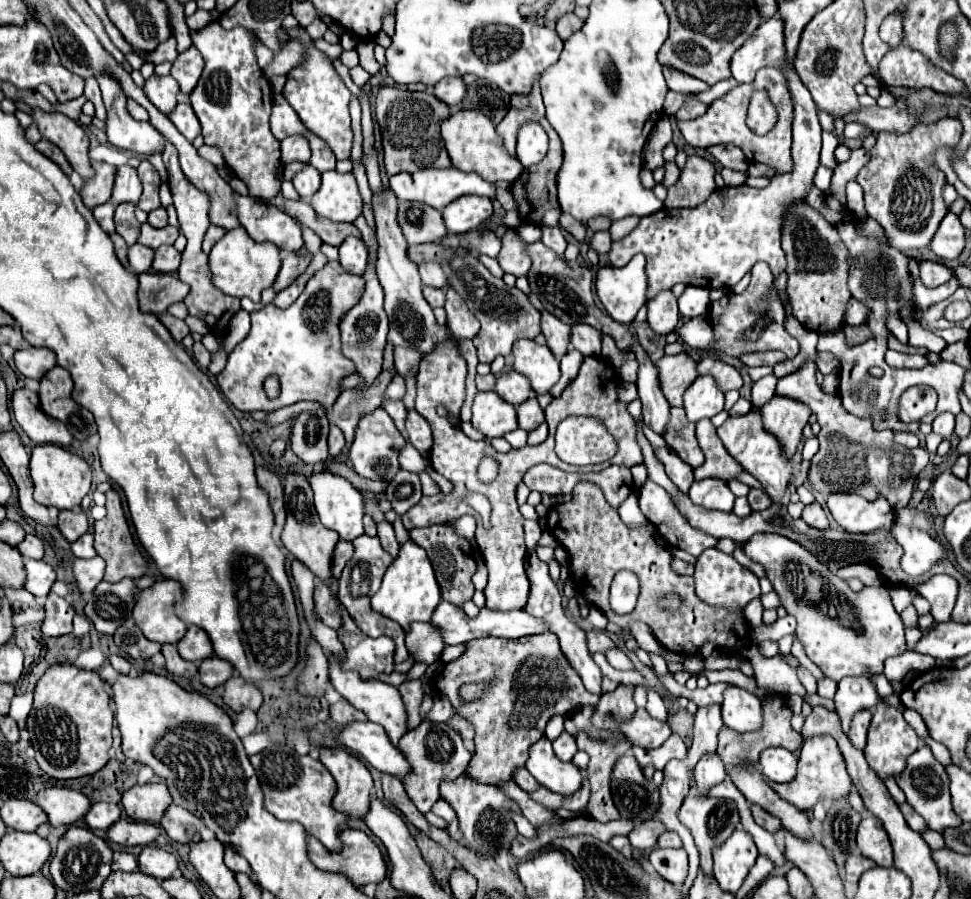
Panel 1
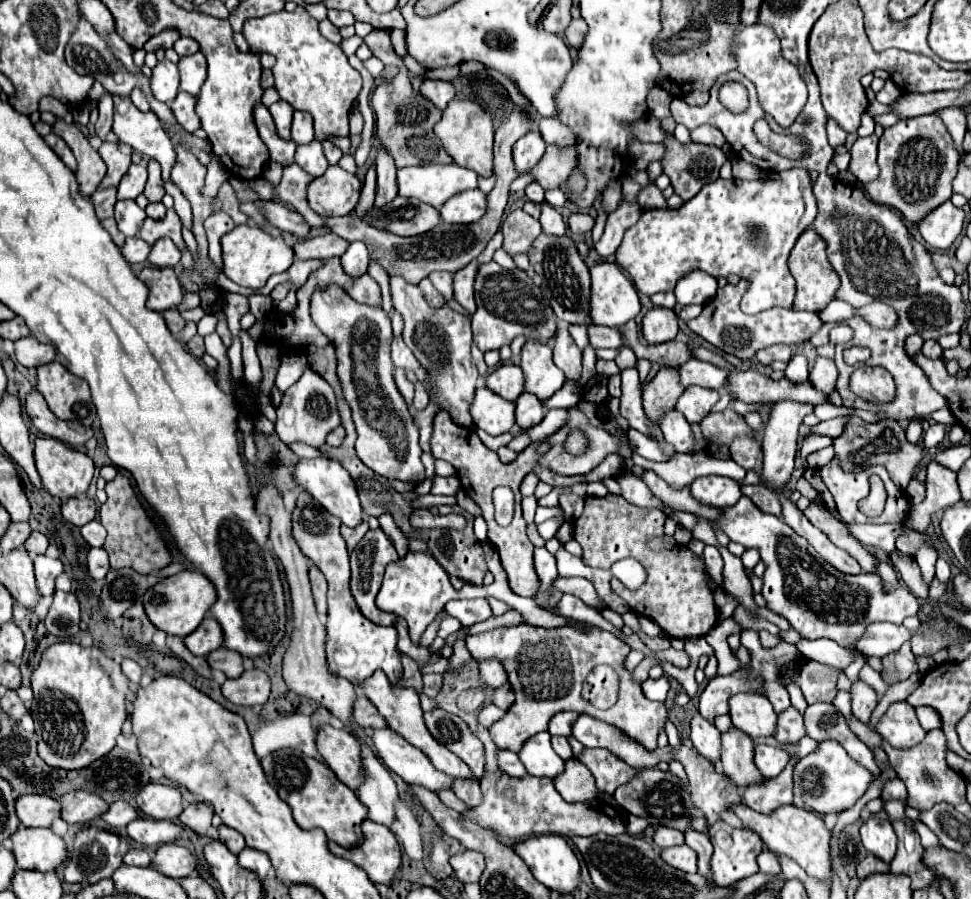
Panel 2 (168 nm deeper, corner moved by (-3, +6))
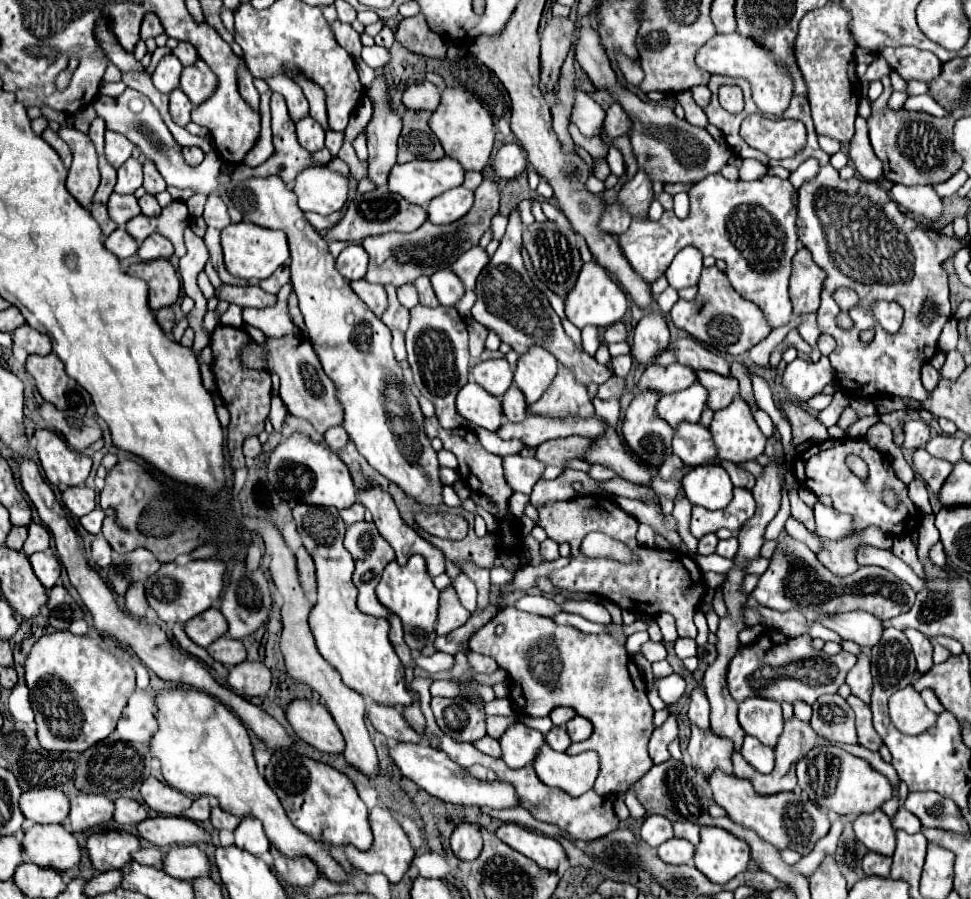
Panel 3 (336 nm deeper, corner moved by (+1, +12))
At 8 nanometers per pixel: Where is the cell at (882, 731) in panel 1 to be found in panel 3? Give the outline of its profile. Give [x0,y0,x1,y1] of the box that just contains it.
[889,685,937,735]

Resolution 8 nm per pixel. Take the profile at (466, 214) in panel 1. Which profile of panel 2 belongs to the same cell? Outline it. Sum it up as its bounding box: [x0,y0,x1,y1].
[441,189,487,223]

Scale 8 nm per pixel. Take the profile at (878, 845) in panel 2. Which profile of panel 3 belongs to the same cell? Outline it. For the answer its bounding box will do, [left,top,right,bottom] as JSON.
[853,809,895,855]

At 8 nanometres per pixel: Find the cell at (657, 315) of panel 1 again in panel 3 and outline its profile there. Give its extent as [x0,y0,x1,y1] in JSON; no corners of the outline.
[631,313,669,367]

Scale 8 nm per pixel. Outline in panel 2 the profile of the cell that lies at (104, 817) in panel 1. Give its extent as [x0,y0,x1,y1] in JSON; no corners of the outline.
[101,801,137,829]

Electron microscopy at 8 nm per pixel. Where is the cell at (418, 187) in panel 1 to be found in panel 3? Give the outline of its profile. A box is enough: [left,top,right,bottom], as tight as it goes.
[389,157,463,207]

